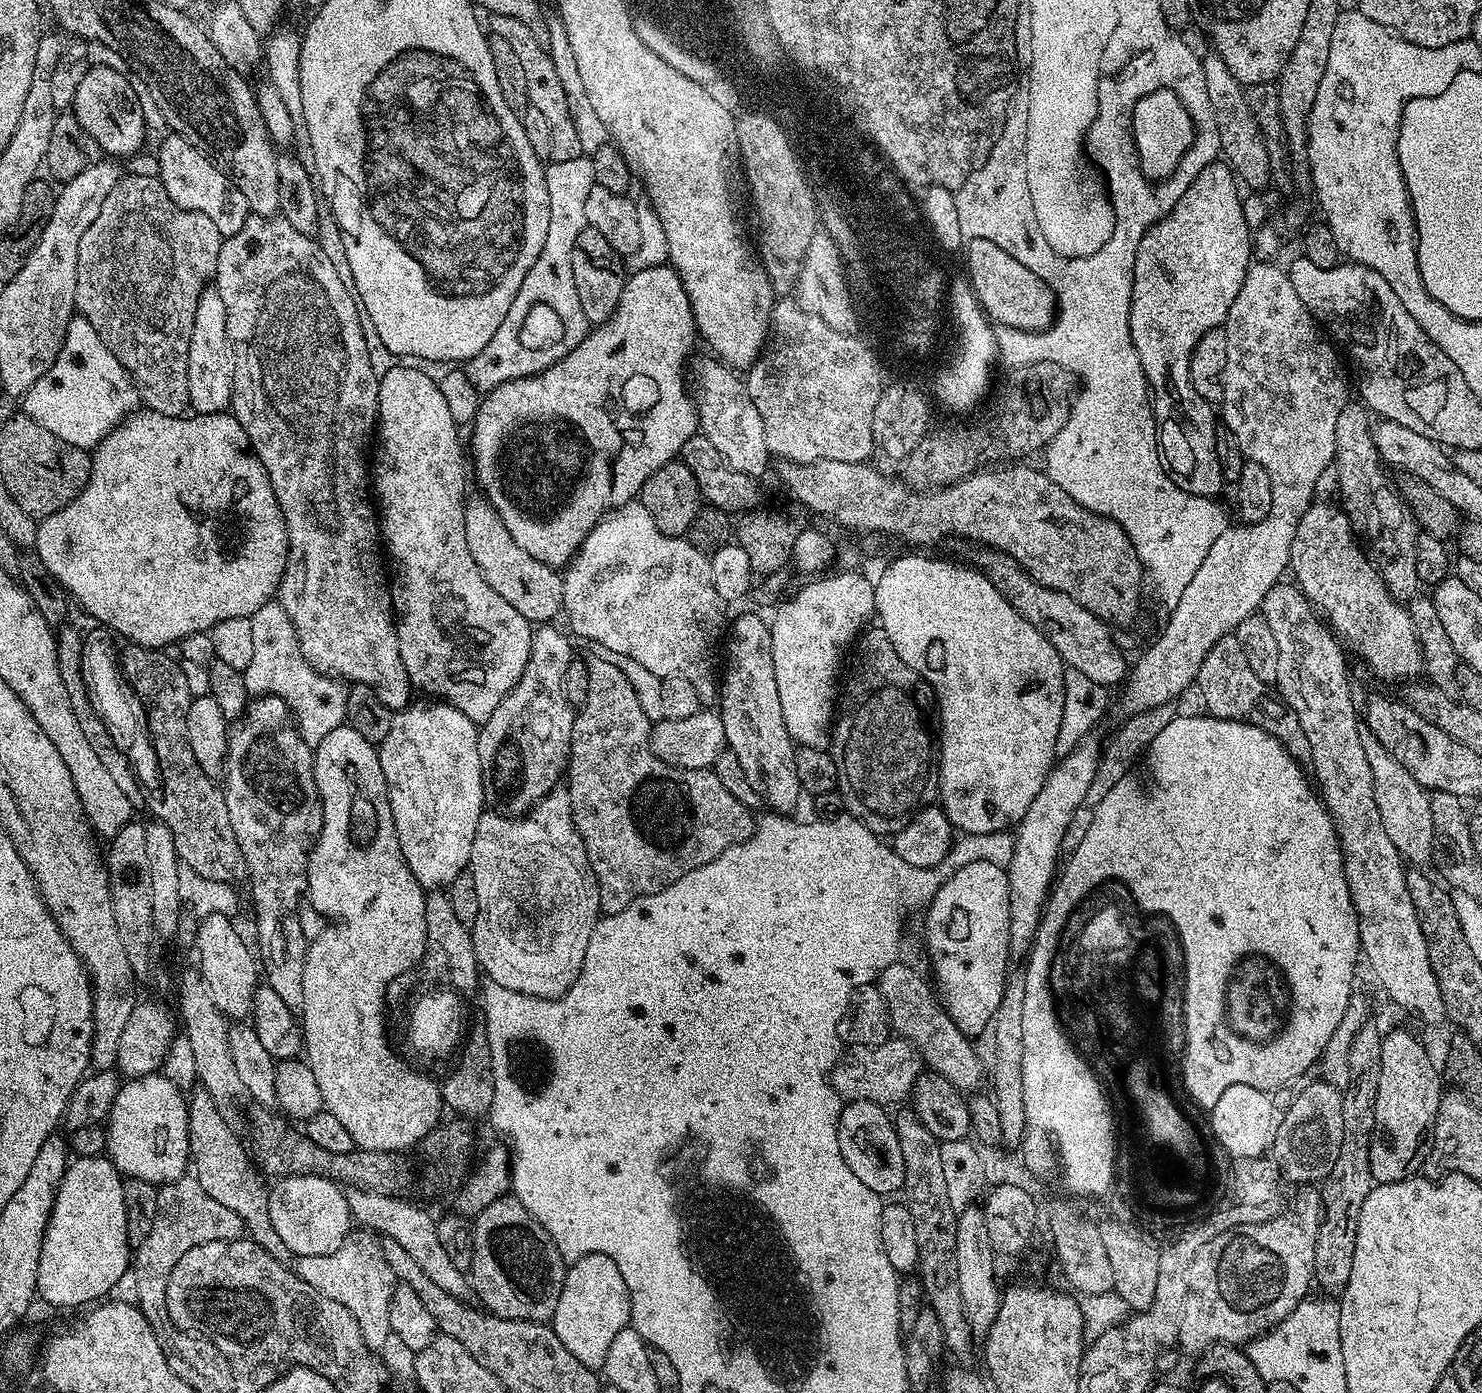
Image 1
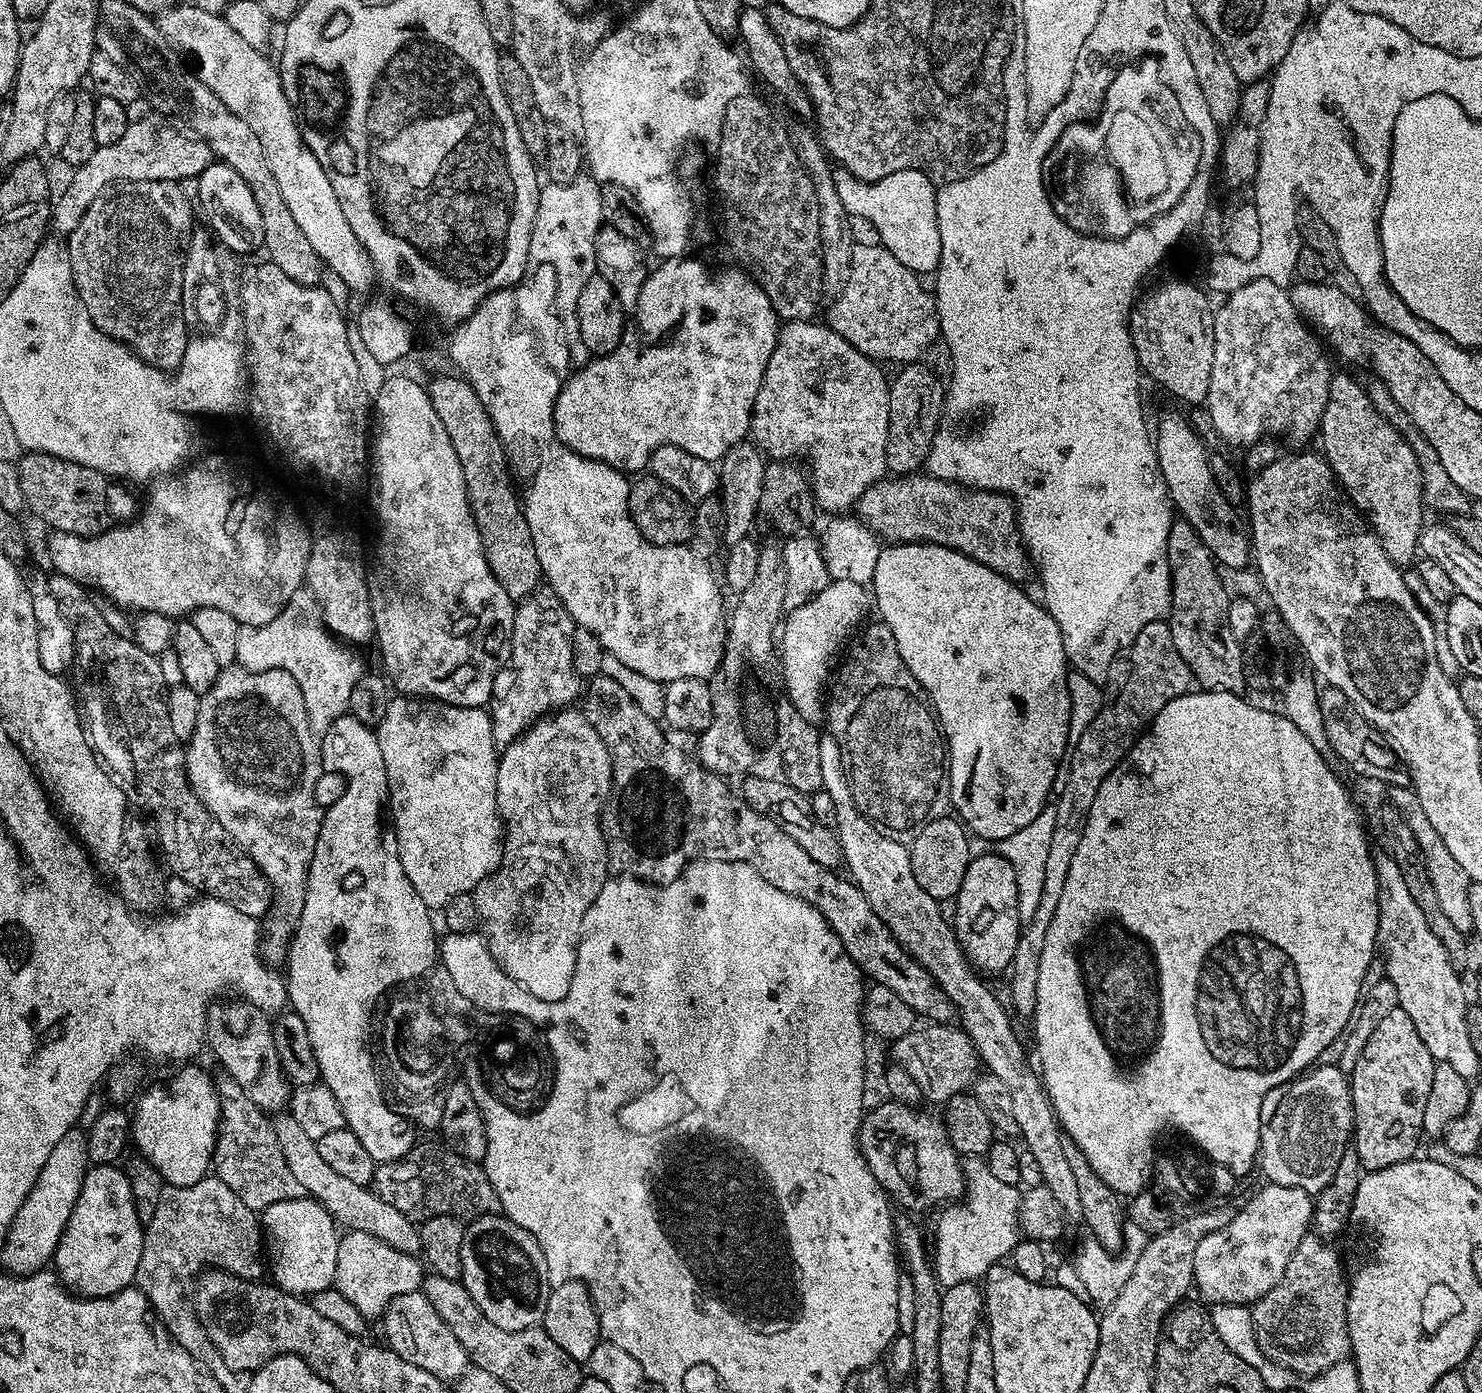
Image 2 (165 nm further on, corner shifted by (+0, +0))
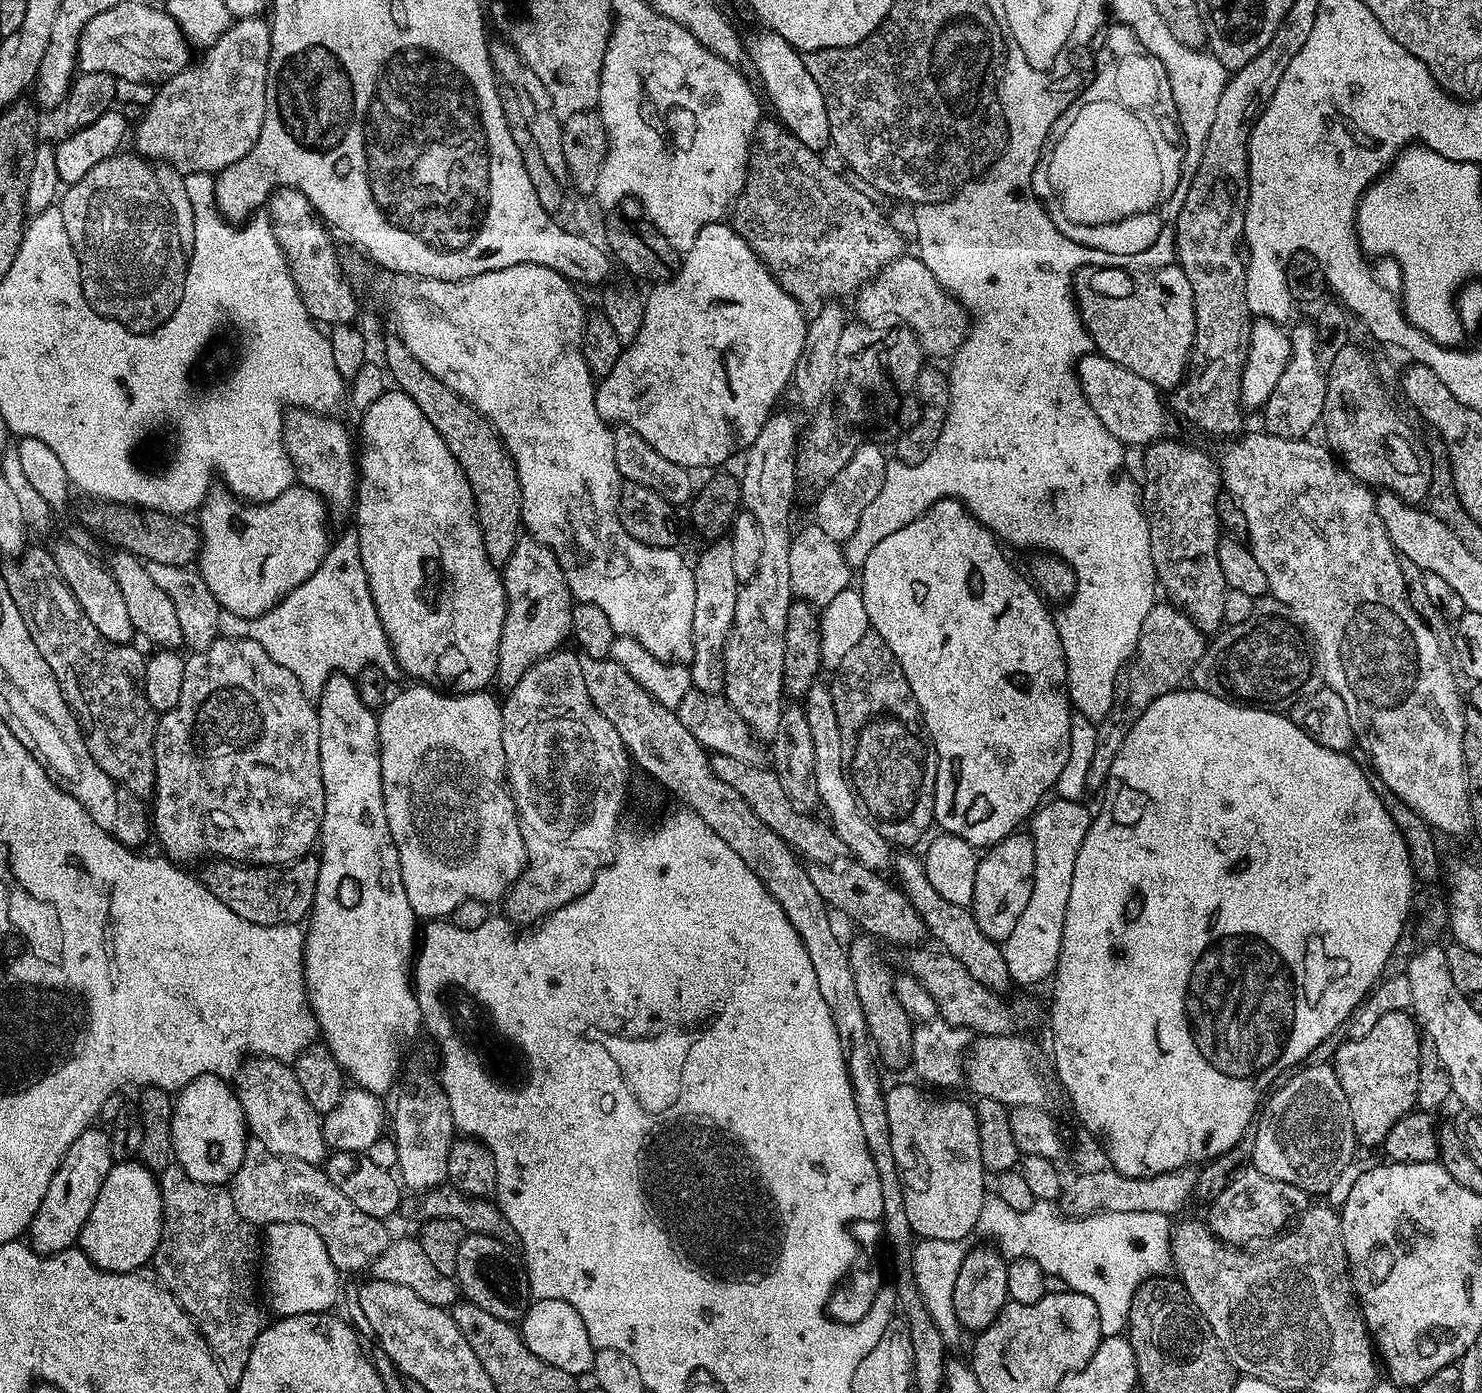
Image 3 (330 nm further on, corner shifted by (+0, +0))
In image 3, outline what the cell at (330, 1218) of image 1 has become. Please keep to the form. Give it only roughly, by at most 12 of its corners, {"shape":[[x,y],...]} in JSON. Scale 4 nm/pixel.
{"shape":[[263,1229],[277,1317],[329,1311],[341,1273],[318,1230]]}

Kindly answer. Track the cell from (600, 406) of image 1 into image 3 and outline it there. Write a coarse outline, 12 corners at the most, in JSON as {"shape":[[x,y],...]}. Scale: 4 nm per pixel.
{"shape":[[702,226],[596,384],[689,470],[758,438],[808,320]]}

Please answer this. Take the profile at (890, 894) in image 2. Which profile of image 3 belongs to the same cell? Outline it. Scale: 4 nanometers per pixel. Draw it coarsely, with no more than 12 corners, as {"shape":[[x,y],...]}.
{"shape":[[827,683],[802,698],[814,786],[848,856],[883,873],[893,845],[848,783]]}

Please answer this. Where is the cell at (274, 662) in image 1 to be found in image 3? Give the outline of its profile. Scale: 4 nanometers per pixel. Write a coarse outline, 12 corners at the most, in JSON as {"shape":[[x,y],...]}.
{"shape":[[348,530],[266,614],[221,611],[308,699],[377,664],[397,671]]}

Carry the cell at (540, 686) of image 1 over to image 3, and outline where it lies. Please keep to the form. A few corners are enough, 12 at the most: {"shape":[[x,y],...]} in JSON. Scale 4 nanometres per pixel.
{"shape":[[531,538],[502,566],[496,680],[511,690],[565,647],[572,592]]}

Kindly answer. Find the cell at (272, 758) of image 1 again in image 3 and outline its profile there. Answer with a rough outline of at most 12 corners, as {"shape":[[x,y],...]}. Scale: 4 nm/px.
{"shape":[[258,642],[185,659],[150,819],[180,866],[287,866],[320,714]]}

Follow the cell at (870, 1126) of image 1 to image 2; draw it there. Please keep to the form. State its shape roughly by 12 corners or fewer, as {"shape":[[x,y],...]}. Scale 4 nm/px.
{"shape":[[891,1098],[856,1136],[912,1214],[964,1195],[943,1119]]}

